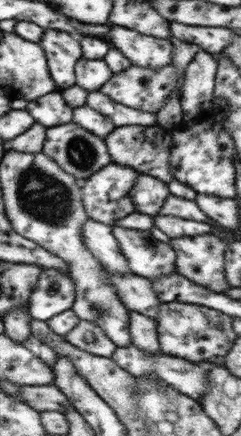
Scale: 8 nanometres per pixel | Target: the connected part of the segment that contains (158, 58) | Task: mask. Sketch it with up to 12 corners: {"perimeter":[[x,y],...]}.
{"perimeter":[[113,25],[111,45],[139,67],[171,63],[169,39]]}

